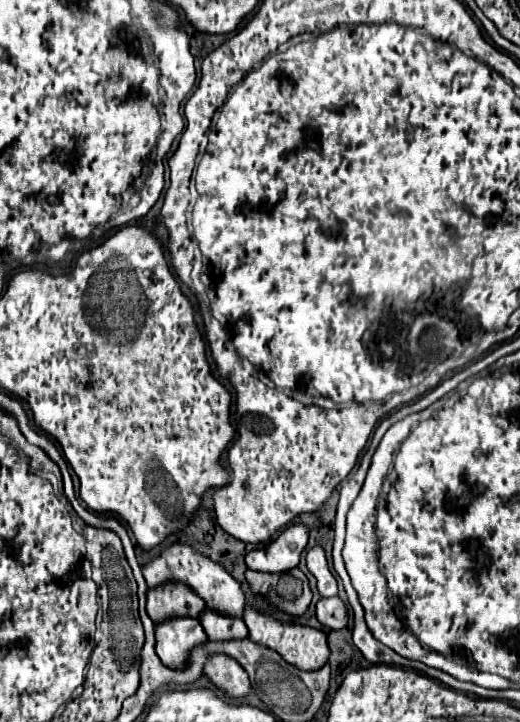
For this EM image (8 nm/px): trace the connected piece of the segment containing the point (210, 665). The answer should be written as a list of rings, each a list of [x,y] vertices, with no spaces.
[[[225,654],[213,656],[205,666],[205,674],[211,684],[225,692],[229,698],[245,698],[251,694],[247,672],[241,670],[241,666]]]

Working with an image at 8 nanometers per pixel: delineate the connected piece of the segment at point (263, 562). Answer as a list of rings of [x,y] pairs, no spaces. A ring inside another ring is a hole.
[[[293,524],[285,528],[279,538],[251,550],[247,554],[247,568],[269,574],[285,574],[299,564],[301,552],[307,546],[307,528],[303,524]]]

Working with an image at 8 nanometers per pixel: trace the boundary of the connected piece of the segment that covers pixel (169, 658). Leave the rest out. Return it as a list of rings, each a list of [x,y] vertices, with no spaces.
[[[173,618],[155,626],[157,656],[171,670],[185,670],[189,664],[189,650],[207,642],[199,620],[195,618]]]

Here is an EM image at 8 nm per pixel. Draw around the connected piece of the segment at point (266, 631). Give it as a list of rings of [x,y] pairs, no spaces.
[[[245,608],[243,616],[247,628],[249,628],[249,638],[251,642],[257,642],[265,648],[271,648],[279,652],[285,662],[297,666],[299,670],[319,670],[319,666],[325,666],[329,660],[329,646],[327,646],[327,636],[321,630],[301,626],[301,624],[281,624],[273,620],[271,616],[255,610],[255,608]]]

